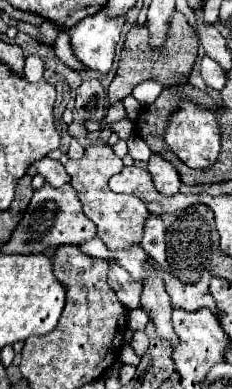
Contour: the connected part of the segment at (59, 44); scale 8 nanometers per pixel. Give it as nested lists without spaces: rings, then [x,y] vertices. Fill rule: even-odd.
[[[60,31],[58,37],[54,39],[52,47],[54,47],[56,57],[58,57],[62,63],[66,63],[68,67],[72,67],[72,69],[76,69],[76,71],[86,71],[86,67],[74,57],[74,53],[72,53],[72,49],[70,49],[70,35],[68,35],[68,33]]]

